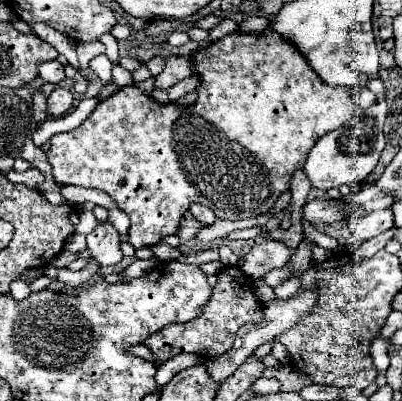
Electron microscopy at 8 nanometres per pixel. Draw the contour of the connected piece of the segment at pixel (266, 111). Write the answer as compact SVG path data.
M267 29L263 33L229 33L213 43L209 43L207 47L199 49L193 53L193 73L199 75L199 87L197 91L197 101L189 107L181 107L177 103L167 103L161 105L153 101L151 97L147 97L145 93L141 93L137 87L121 87L119 91L115 91L111 97L99 101L99 105L95 107L95 111L73 131L67 133L57 133L51 139L51 149L47 155L47 161L53 167L53 179L59 185L79 185L79 187L93 187L93 189L101 189L105 191L115 203L117 207L129 215L131 219L131 231L127 241L135 247L151 247L155 243L159 243L163 237L167 235L177 235L181 229L181 219L185 215L185 211L189 209L191 203L203 203L205 207L209 207L217 219L229 219L229 221L237 221L237 219L249 219L249 217L257 217L265 211L269 211L275 203L275 199L289 189L289 177L297 167L303 167L303 159L307 157L307 151L313 147L313 143L319 139L319 135L325 135L327 131L339 129L345 123L349 123L355 117L355 101L349 95L349 89L345 87L329 87L321 81L319 75L315 75L315 71L311 69L309 61L305 59L305 55L283 35Z

